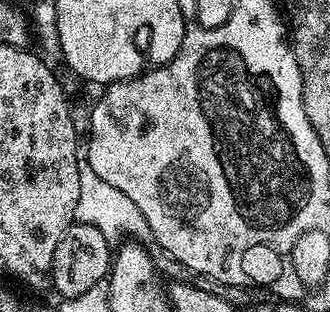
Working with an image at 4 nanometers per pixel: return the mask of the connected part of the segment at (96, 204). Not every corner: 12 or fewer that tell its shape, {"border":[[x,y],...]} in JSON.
{"border":[[87,164],[78,172],[76,221],[109,243],[151,248],[169,279],[190,271],[156,245],[134,200]]}

